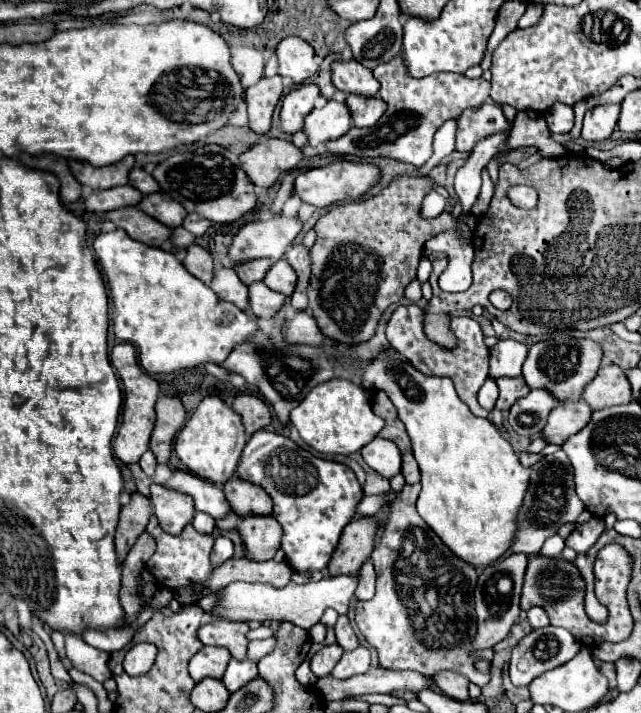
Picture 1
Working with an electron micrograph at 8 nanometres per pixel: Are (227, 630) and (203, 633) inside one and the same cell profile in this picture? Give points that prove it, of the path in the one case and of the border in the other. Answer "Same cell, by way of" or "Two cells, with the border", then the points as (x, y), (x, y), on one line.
Same cell, by way of (213, 629)

